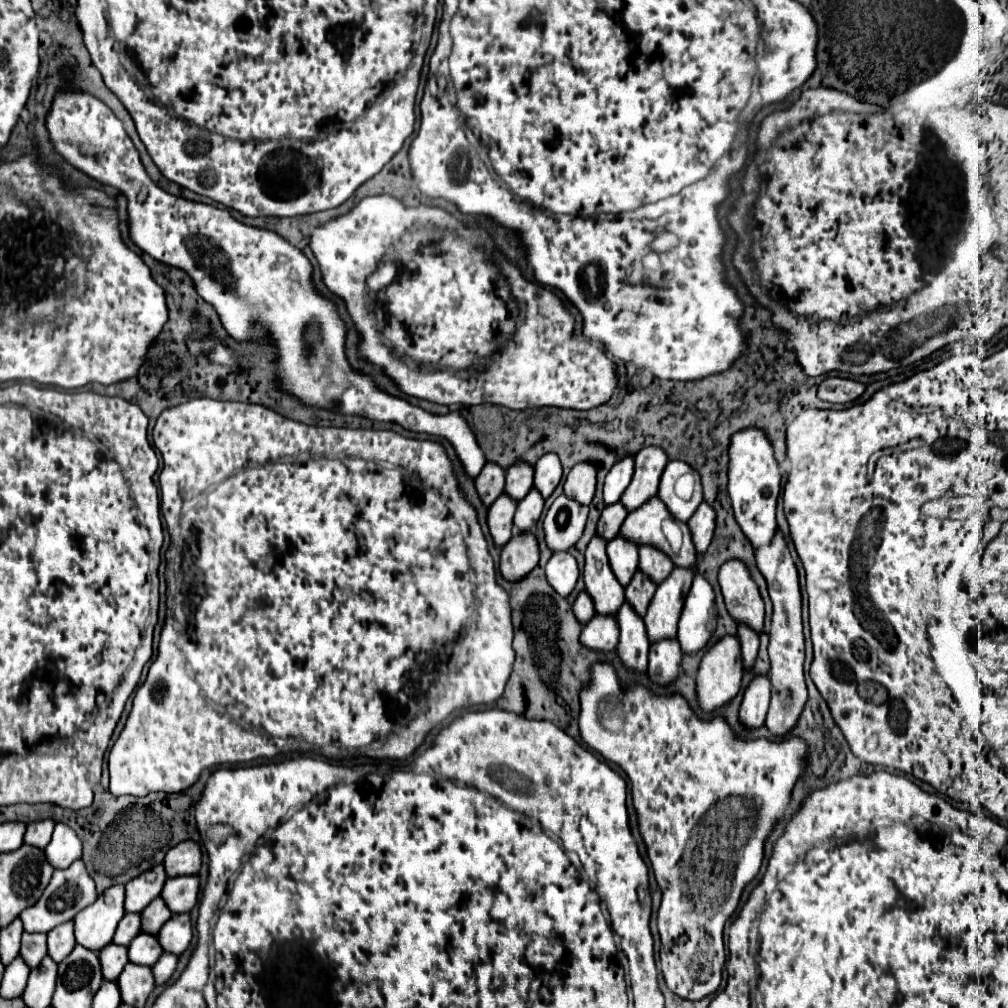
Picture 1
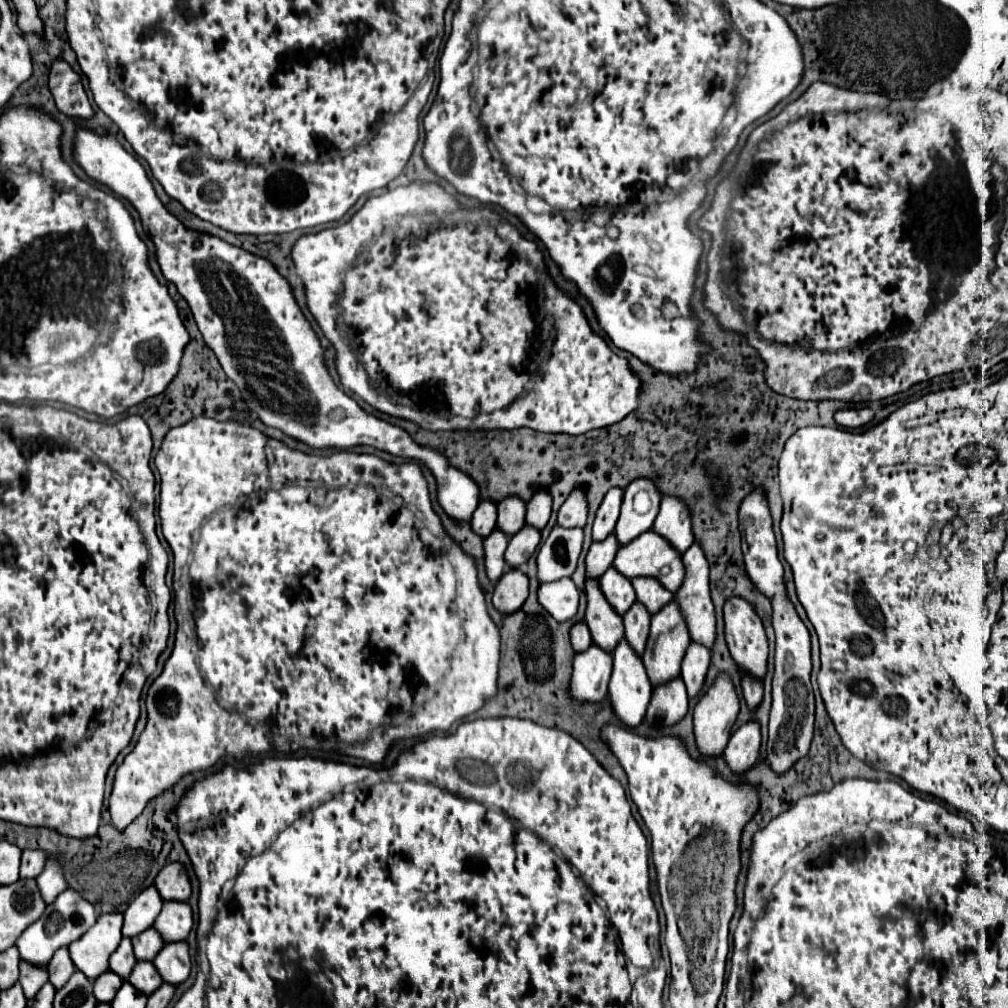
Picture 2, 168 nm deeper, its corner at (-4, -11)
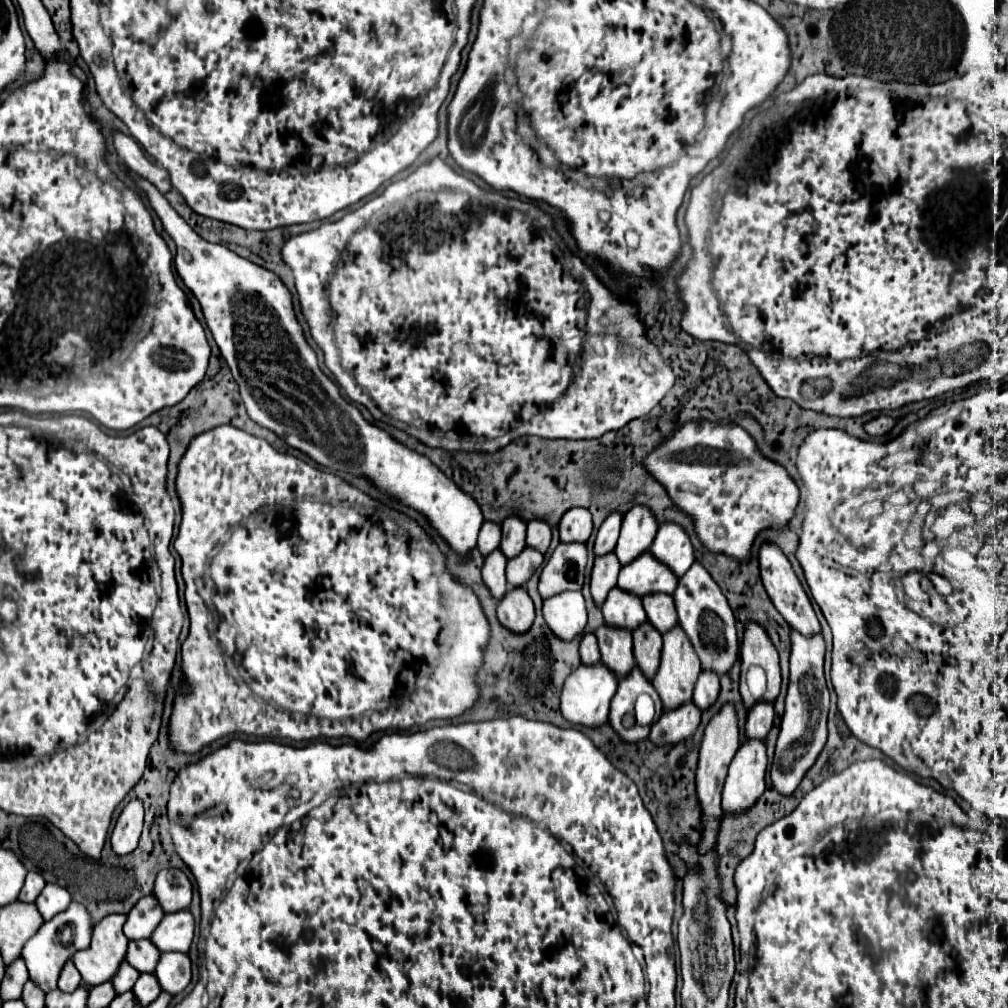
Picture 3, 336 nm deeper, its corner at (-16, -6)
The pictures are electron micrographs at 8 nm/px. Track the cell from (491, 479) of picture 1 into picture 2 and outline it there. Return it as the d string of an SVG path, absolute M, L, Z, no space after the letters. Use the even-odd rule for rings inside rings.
M482 501L472 515L472 531L478 537L486 539L492 533L494 525L496 525L496 503Z

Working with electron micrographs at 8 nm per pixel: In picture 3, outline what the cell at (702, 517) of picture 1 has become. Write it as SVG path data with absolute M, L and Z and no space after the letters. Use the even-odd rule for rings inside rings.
M694 562L690 570L680 578L676 592L672 594L678 610L678 624L688 634L690 642L696 648L696 654L702 660L702 668L714 670L716 674L726 674L738 658L738 636L736 636L736 622L728 600L724 598L720 586L702 566L702 562Z

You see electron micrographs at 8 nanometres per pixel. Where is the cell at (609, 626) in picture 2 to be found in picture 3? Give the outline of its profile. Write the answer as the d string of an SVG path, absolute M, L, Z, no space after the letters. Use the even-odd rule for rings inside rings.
M604 624L596 630L596 638L602 652L602 662L618 676L626 676L634 666L632 632Z

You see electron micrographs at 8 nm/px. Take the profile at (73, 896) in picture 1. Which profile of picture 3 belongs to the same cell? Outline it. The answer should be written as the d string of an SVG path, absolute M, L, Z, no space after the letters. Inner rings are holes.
M70 902L68 910L56 914L56 918L48 920L48 922L44 922L40 926L40 930L22 948L22 956L26 960L30 980L34 980L44 992L54 990L60 970L66 964L66 960L70 960L74 956L74 952L90 946L92 928L94 928L94 924L92 924L90 912L86 910L86 906L80 906L80 902Z

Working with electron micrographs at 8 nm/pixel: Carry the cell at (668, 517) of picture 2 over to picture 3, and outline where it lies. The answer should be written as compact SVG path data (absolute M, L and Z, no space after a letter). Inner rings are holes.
M676 522L660 524L650 552L660 562L664 562L676 576L684 576L684 572L694 562L694 546L690 542L690 536Z

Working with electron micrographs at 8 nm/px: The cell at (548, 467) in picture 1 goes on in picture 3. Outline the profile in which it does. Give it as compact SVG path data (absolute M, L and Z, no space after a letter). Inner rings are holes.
M534 518L528 522L528 536L526 536L526 546L538 548L540 552L546 552L552 540L552 530L550 524L542 518Z

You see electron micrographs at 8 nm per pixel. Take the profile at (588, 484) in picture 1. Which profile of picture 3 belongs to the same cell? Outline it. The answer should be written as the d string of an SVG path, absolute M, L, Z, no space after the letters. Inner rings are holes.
M588 508L568 510L560 520L560 540L562 542L586 542L592 532L592 514Z

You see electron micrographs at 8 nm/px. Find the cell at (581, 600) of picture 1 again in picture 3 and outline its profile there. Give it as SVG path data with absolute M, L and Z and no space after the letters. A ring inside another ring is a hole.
M584 634L580 640L580 658L582 664L596 664L600 662L600 650L594 634Z

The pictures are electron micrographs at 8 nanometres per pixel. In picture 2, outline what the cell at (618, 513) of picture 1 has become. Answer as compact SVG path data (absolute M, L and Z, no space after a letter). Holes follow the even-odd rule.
M614 535L604 539L604 543L592 543L586 555L586 579L600 579L606 573L606 569L612 565L616 551L618 543Z

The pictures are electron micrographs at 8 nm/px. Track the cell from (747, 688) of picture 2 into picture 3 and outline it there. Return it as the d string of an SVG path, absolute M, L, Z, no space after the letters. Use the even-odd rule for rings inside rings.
M756 702L748 714L746 722L746 738L766 738L774 720L774 704L772 702Z

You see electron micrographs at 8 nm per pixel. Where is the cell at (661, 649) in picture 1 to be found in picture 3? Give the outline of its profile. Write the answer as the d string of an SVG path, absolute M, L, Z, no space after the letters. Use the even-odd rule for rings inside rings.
M686 702L676 710L666 710L658 722L652 724L650 740L658 746L676 744L688 740L700 724L700 710L696 710L694 702Z

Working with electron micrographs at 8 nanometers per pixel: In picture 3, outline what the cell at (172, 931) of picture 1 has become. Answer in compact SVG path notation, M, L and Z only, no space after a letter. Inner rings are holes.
M162 954L154 974L156 974L162 990L166 990L170 994L178 994L192 980L190 956L188 954Z

